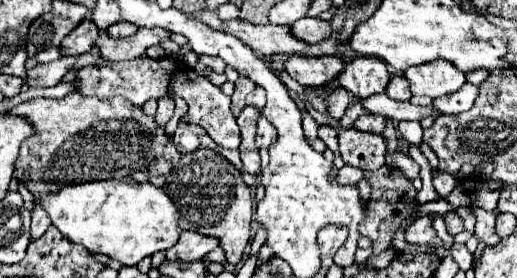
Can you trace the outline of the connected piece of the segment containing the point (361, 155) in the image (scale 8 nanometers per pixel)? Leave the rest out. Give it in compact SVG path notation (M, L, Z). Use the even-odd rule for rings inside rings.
M341 128L337 138L341 158L347 166L355 166L361 170L377 170L385 166L385 140L379 134Z

